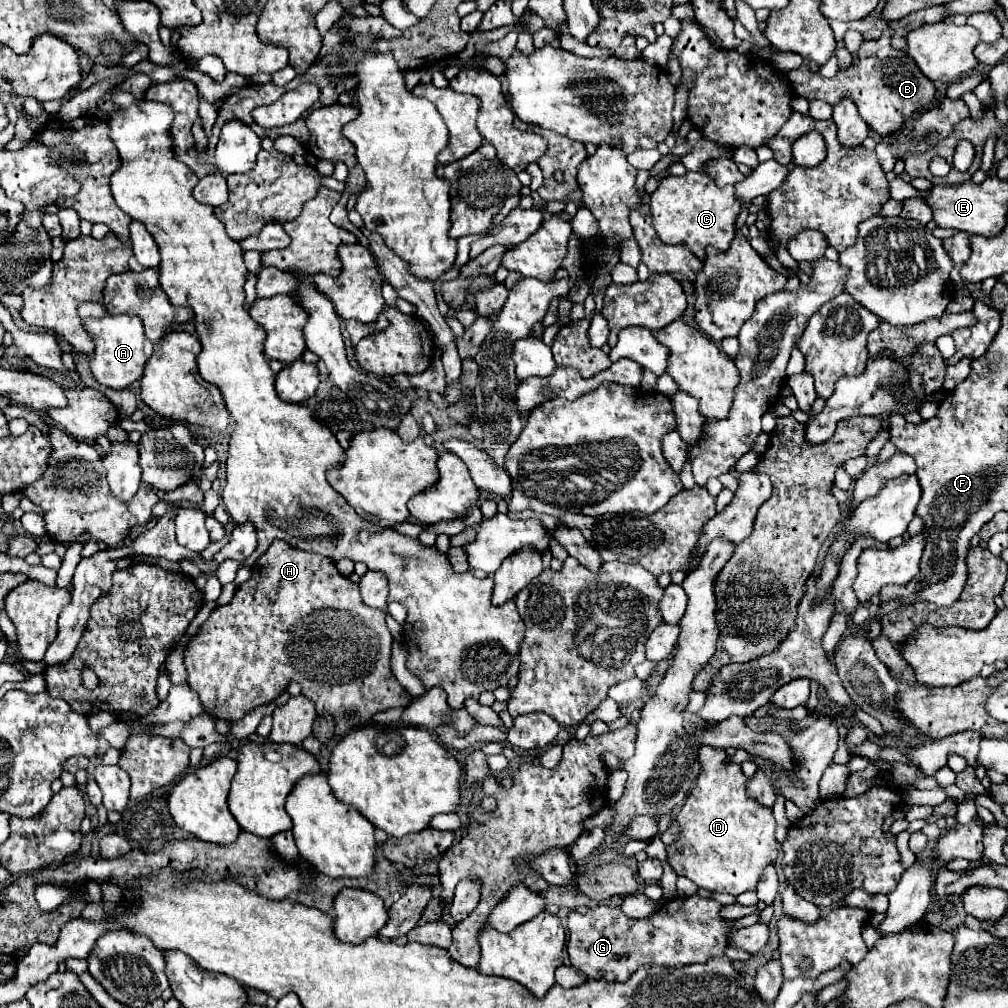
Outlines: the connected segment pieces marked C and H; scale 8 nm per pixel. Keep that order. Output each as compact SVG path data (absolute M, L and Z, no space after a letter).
M686 172L684 176L668 176L660 180L656 192L650 196L650 210L654 216L654 228L662 242L672 246L686 244L686 248L702 258L706 246L718 250L730 248L736 236L734 222L742 206L734 196L734 186L718 188L704 172Z
M276 540L266 550L266 554L262 554L256 560L256 564L252 566L252 578L246 580L244 584L240 584L234 598L226 606L218 606L210 614L206 624L200 628L200 632L192 638L192 642L188 644L188 648L184 652L184 664L186 664L186 670L188 670L188 686L200 694L200 702L202 702L206 714L210 714L212 718L224 718L224 720L236 722L236 720L244 718L248 712L252 712L254 706L264 706L264 704L276 700L276 696L282 690L286 690L288 682L296 680L296 682L302 684L302 696L310 698L316 704L318 714L330 712L336 718L336 736L340 738L340 736L348 734L350 730L356 730L356 728L368 724L376 712L382 712L382 710L388 710L388 708L404 708L404 706L410 704L412 696L406 694L406 690L398 684L398 680L392 674L390 654L392 654L392 634L386 628L384 612L376 610L376 608L370 608L362 602L358 584L354 584L346 576L342 576L338 572L336 564L330 558L320 556L320 554L312 554L312 552L302 552L302 550L296 550L296 548L288 546L286 542Z

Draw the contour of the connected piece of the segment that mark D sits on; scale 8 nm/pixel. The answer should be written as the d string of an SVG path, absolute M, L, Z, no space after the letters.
M702 746L700 764L702 774L696 778L686 802L676 814L682 834L676 844L668 846L670 866L678 876L686 876L706 890L718 890L732 896L756 890L762 870L778 856L772 808L766 808L748 796L748 776L744 776L740 764L726 764L724 750Z

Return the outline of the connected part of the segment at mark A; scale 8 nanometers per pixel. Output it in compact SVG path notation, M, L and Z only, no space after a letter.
M106 314L104 318L84 320L84 326L88 334L94 336L94 342L96 342L90 370L102 386L122 390L122 388L128 388L134 380L140 380L142 368L146 364L146 356L144 356L144 330L142 330L142 322L138 316Z

